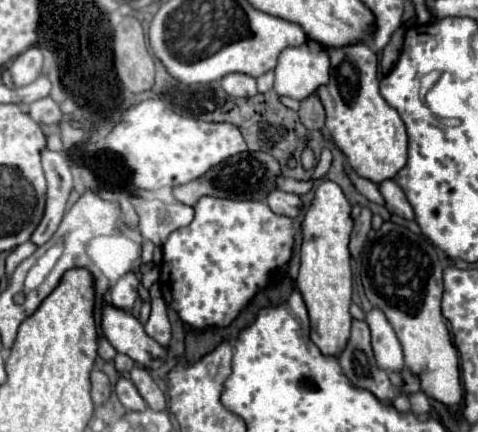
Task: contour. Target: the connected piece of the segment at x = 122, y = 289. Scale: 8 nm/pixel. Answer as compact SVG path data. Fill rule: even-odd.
M123 275L111 289L111 305L121 311L131 311L137 299L137 277L135 275Z

